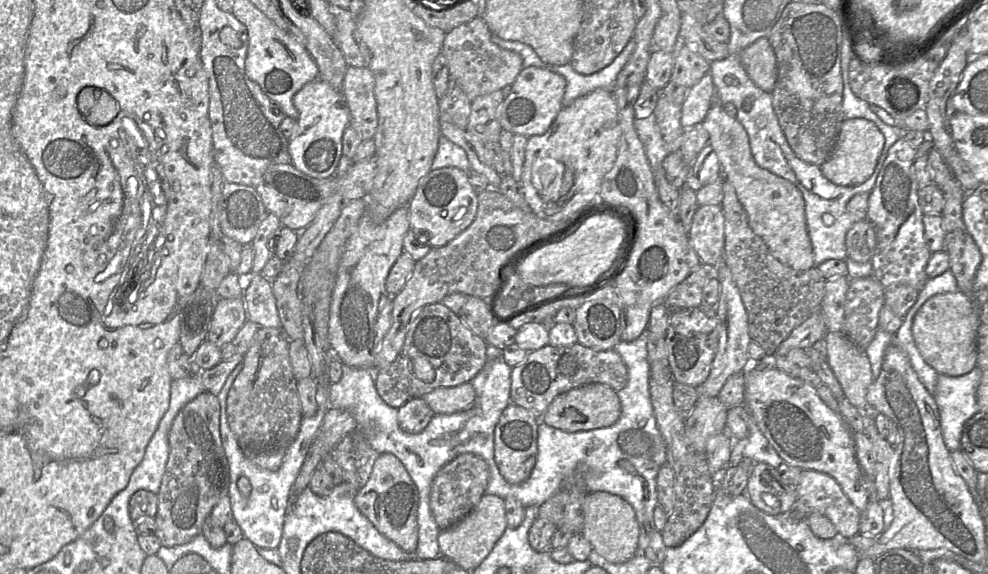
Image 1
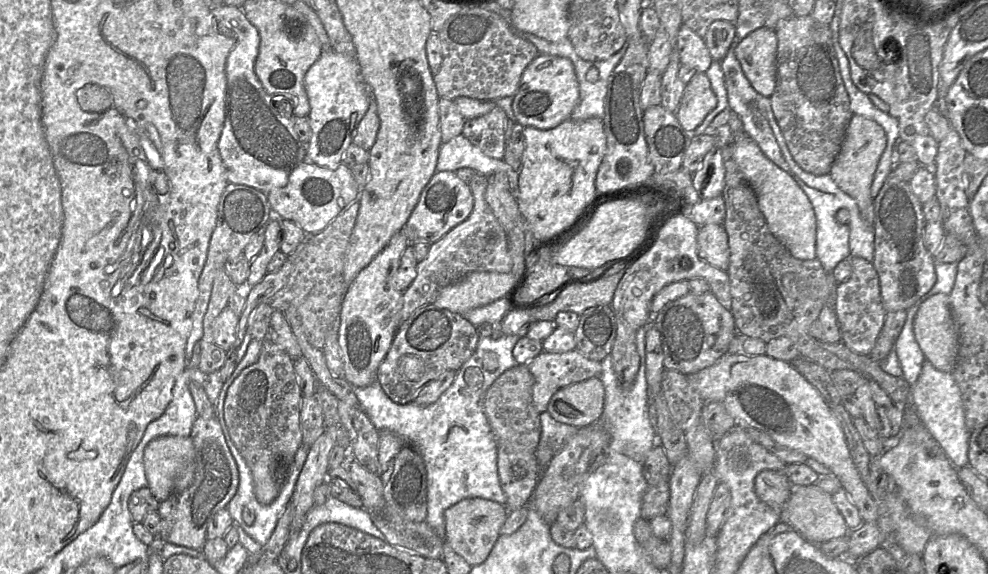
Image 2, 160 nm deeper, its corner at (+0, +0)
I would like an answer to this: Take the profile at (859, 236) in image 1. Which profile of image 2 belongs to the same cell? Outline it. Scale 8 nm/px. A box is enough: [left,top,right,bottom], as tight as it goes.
[829,115,887,225]

